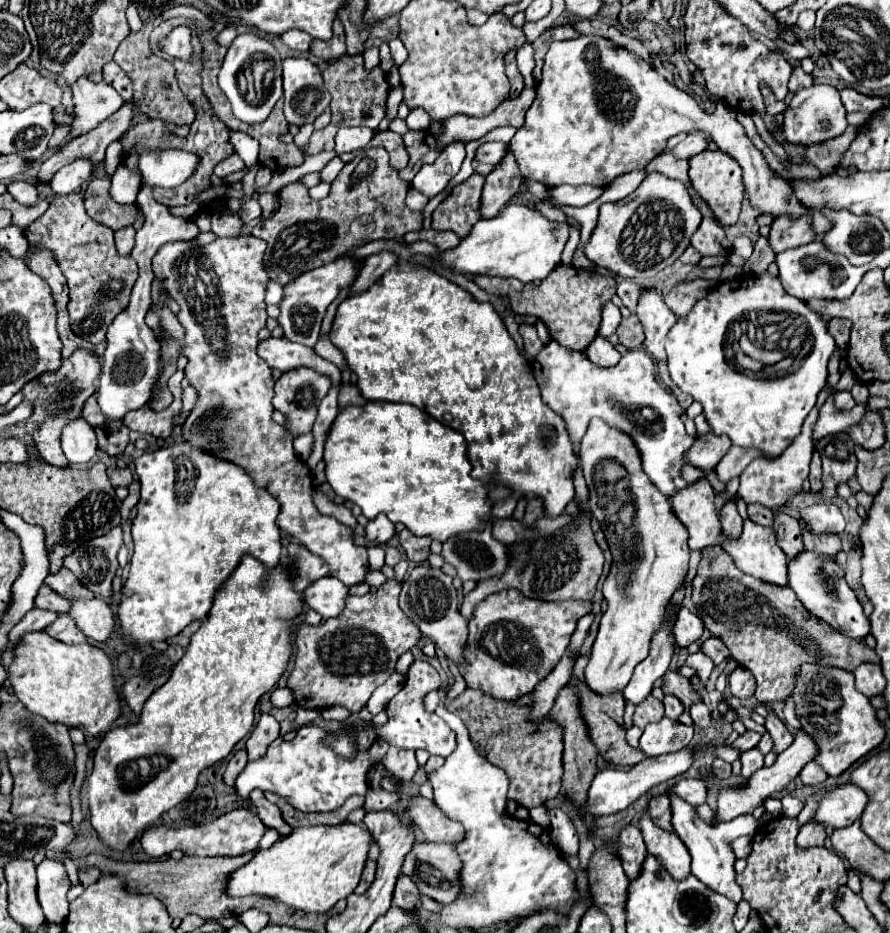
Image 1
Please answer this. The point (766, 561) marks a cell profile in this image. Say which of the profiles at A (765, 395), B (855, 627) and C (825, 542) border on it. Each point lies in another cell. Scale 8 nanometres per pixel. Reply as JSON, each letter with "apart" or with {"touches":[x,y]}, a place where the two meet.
{"A":"apart","B":{"touches":[787,572]},"C":"apart"}

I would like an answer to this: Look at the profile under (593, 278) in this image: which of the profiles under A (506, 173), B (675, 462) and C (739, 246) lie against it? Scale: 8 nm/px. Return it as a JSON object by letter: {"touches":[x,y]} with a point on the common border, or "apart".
{"A":"apart","B":{"touches":[566,346]},"C":"apart"}

